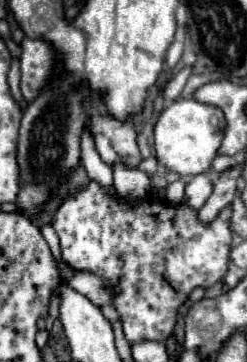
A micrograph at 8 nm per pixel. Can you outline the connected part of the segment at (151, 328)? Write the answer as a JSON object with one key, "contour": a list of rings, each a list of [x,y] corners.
{"contour":[[[89,182],[85,190],[63,202],[59,212],[55,214],[53,228],[61,240],[63,260],[73,270],[99,274],[111,284],[115,294],[115,306],[123,320],[125,338],[129,344],[133,344],[141,340],[165,342],[175,328],[177,310],[187,300],[191,290],[197,286],[209,288],[225,276],[231,252],[229,220],[231,206],[223,208],[221,214],[211,224],[201,224],[197,212],[183,204],[171,206],[165,200],[149,196],[149,200],[131,206],[121,198],[111,200],[99,184]]]}

